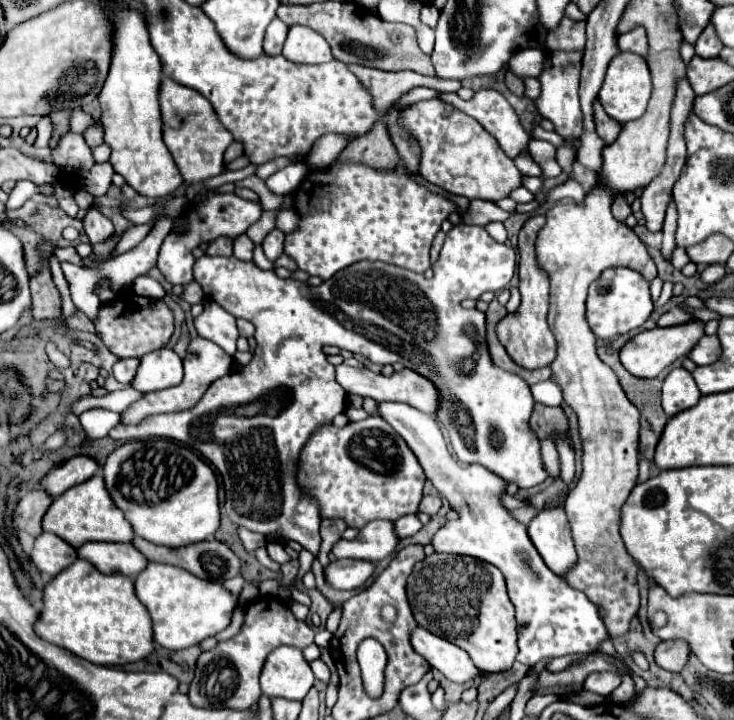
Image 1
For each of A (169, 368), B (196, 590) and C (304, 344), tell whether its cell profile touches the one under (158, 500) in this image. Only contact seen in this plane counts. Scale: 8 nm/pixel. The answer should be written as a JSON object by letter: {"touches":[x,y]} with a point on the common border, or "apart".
{"A":"apart","B":"apart","C":{"touches":[176,441]}}

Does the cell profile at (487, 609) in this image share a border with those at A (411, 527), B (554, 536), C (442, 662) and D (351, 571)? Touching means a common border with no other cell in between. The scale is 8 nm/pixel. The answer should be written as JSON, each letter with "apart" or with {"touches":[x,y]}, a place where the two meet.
{"A":"apart","B":"apart","C":{"touches":[457,646]},"D":"apart"}

